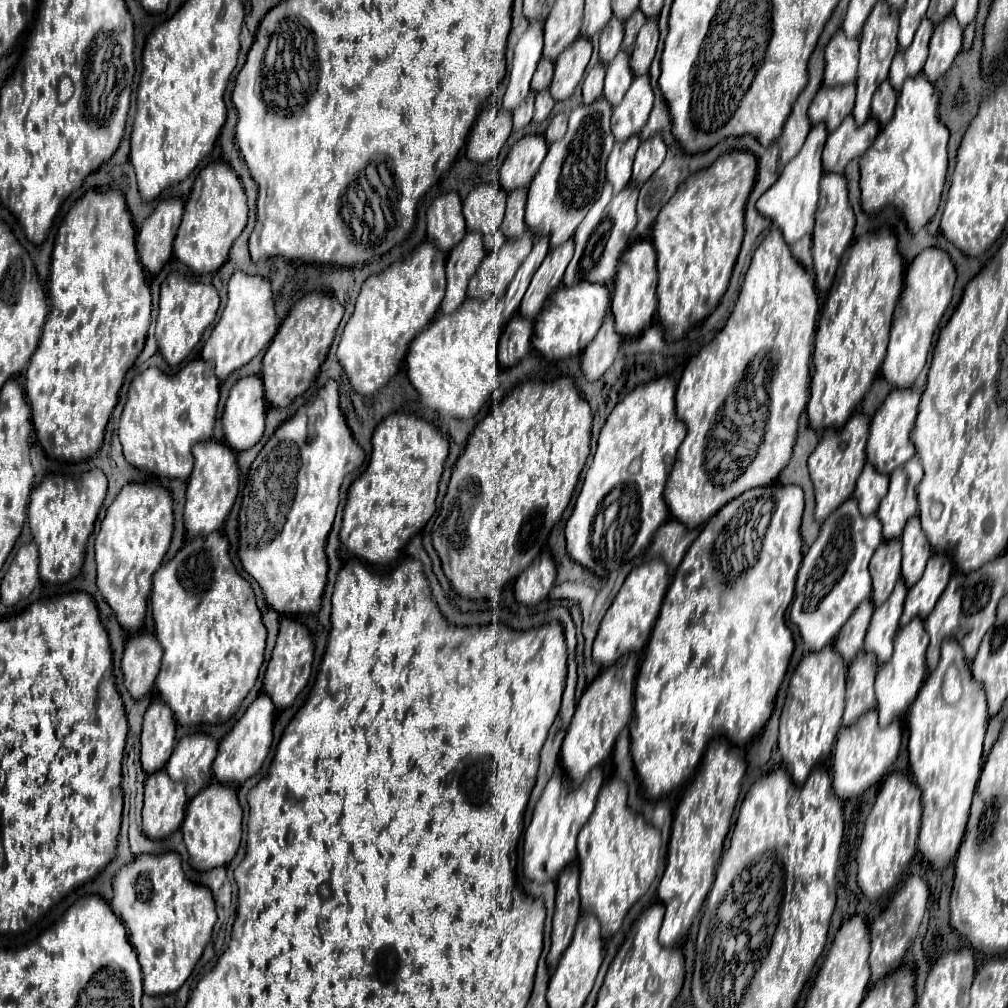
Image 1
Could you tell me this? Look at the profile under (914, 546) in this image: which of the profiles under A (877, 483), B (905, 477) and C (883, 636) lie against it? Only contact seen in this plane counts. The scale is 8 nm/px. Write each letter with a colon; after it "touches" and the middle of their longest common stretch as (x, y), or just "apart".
A: apart
B: touches (906, 524)
C: touches (904, 582)

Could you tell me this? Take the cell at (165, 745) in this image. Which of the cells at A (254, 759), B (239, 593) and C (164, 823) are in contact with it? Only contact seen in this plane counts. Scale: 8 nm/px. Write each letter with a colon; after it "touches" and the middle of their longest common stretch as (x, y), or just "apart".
A: apart
B: touches (169, 708)
C: touches (157, 771)

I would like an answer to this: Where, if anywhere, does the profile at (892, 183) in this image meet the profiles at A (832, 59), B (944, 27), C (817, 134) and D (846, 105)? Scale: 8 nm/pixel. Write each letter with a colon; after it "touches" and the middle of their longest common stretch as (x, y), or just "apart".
A: apart
B: touches (928, 79)
C: apart
D: apart

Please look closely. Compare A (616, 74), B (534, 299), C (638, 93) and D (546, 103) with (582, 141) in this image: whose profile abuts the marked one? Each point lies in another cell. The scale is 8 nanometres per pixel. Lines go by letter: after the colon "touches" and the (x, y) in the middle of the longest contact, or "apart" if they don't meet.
A: touches (607, 101)
B: touches (561, 244)
C: touches (610, 125)
D: apart

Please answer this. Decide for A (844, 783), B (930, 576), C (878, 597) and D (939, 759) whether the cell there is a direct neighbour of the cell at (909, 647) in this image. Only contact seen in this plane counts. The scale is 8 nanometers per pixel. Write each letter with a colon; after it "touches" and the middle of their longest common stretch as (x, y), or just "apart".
A: touches (888, 723)
B: touches (911, 620)
C: apart
D: touches (916, 695)

